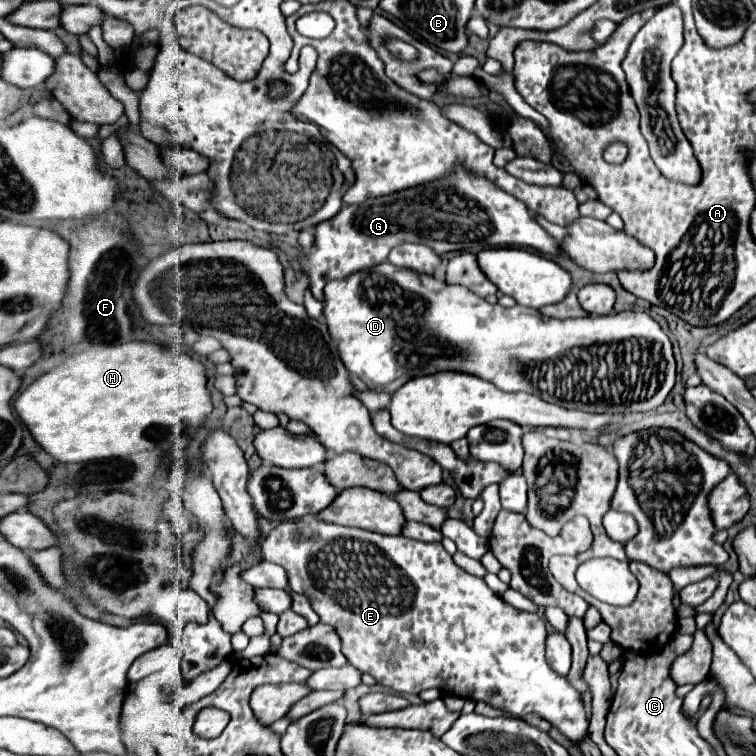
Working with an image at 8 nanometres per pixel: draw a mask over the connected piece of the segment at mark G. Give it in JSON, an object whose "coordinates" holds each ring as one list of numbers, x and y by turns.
{"coordinates":[[458,167,456,173,448,179,428,183,426,187,412,187,412,191,400,191,400,195,384,195,380,199,368,199,360,205,344,205,336,217,322,221,314,229,314,251,306,257,306,263,302,267,302,273,310,281,310,293,314,295,314,299,324,301,322,289,328,281,346,279,358,271,388,261,388,253,400,243,422,243,432,247,438,255,450,251,476,253,486,247,530,247,544,255,564,255,560,243,538,225,534,213,530,213,522,201,514,199,504,191,498,191,498,187,488,183,486,179,474,177]]}

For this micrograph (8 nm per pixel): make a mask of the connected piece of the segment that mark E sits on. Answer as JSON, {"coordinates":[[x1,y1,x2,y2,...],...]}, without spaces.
{"coordinates":[[296,519,296,521,284,521,270,531,270,535,262,541,262,557,270,563,284,567,284,571,290,577,288,587,296,593,306,595,312,609,318,613,320,621,328,623,336,629,336,633,342,639,342,653,348,659,348,663,354,665,358,671,370,673,376,679,376,683,390,687,396,693,420,693,424,689,436,687,444,695,458,695,464,699,484,701,484,703,488,703,496,709,504,709,516,717,524,717,526,713,538,713,538,715,546,717,554,727,558,727,562,731,562,735,566,735,574,743,582,743,588,737,590,723,586,719,586,707,582,701,582,693,570,685,568,677,562,677,556,671,552,671,544,659,544,639,548,633,546,623,536,613,518,611,518,609,510,607,508,603,502,603,502,599,494,591,488,589,484,579,474,577,474,575,466,573,464,569,460,569,452,561,452,555,446,553,442,543,424,543,424,541,408,539,402,535,380,535,380,533,372,533,372,531,364,531,364,529,330,525,324,521,316,521,316,519,310,519,310,523,306,523,306,519]]}

